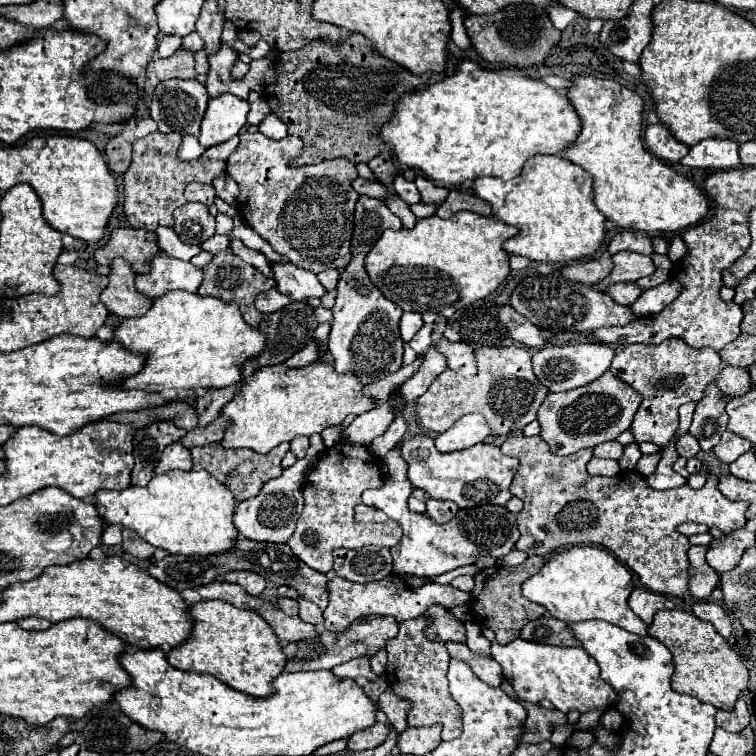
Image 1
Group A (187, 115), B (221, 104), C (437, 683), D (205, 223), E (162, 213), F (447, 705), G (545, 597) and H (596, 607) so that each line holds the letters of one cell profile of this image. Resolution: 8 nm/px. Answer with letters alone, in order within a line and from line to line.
A
B
C F
D
E
G H

